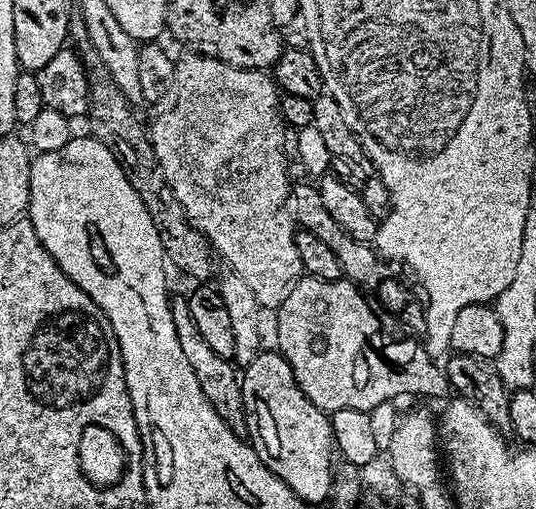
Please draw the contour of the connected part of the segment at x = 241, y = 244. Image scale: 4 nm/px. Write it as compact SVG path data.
M189 56L184 58L183 61L179 60L174 70L174 88L172 90L172 102L174 101L174 106L171 109L164 110L154 122L149 122L148 132L150 142L154 148L154 157L158 160L158 167L162 170L164 179L172 191L172 195L176 195L180 207L184 207L184 211L188 215L190 222L210 242L213 252L221 260L223 257L230 264L227 266L236 275L240 275L240 279L244 279L244 283L248 283L248 287L252 289L252 295L256 295L259 306L263 310L277 310L278 306L282 304L282 301L290 293L294 282L303 276L300 255L296 252L296 243L294 242L296 221L292 216L291 210L288 208L288 202L292 197L292 181L286 178L286 153L282 150L282 129L284 130L284 122L282 113L278 110L280 90L273 80L261 69L241 69L235 65L218 61L215 57Z

